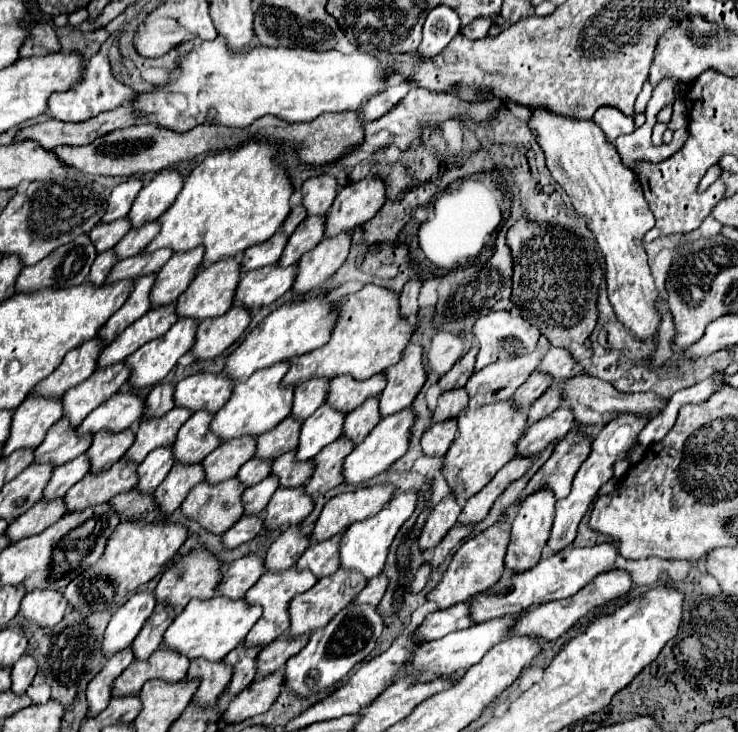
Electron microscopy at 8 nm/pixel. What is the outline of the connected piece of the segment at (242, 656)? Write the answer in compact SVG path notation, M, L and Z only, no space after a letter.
M238 646L234 652L230 652L230 656L226 656L226 660L222 660L222 664L232 664L234 668L234 676L226 688L226 692L230 696L240 694L256 676L256 656L258 656L260 648L244 648Z

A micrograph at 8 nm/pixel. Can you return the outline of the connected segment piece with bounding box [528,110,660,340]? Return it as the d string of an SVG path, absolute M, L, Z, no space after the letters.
M534 110L528 126L536 132L552 178L566 190L576 212L596 236L606 262L608 300L616 316L638 340L652 338L660 322L660 314L654 308L658 290L650 274L642 238L654 226L654 214L644 200L636 174L622 164L620 154L608 144L592 120L572 120L546 110Z

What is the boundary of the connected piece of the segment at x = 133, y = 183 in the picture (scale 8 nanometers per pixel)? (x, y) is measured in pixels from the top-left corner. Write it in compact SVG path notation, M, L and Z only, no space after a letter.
M130 178L128 182L118 184L108 198L108 210L106 210L104 218L100 220L100 224L108 224L118 218L124 218L132 206L136 194L140 192L140 188L142 188L142 182L136 178Z

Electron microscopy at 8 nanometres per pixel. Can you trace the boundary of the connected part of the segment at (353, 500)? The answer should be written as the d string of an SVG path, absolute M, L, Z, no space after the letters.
M390 484L358 488L354 492L334 496L322 508L322 512L314 524L314 530L310 534L310 540L324 542L324 540L344 532L350 524L378 514L386 506L386 502L390 502L390 498L392 498Z

